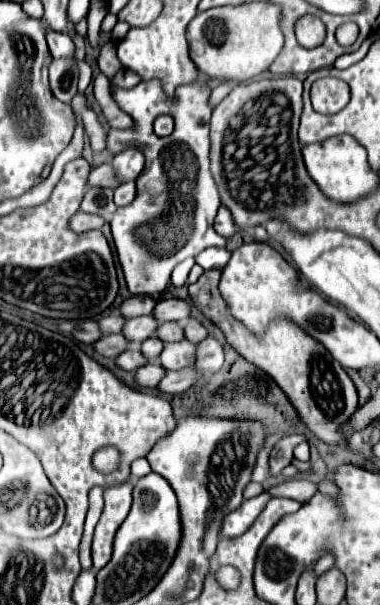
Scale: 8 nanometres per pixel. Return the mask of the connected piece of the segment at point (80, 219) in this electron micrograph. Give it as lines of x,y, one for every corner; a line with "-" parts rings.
79,211
71,219
71,229
75,229
75,233
83,233
83,231
91,231
91,229
101,229
103,223
105,223
103,217
97,217
97,215

